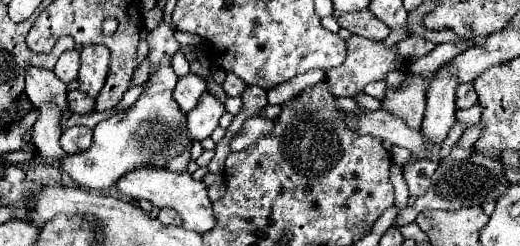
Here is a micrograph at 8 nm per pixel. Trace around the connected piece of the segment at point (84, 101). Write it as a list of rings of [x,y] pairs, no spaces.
[[[70,90],[68,92],[68,106],[76,114],[90,114],[96,108],[96,100],[80,90]]]

